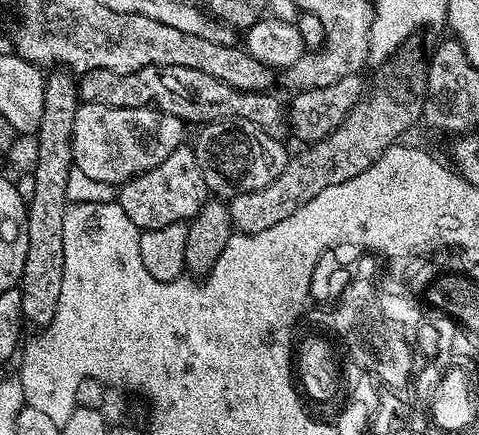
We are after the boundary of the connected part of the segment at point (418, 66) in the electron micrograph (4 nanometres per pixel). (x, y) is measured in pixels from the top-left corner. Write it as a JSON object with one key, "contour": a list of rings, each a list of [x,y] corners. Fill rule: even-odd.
{"contour":[[[408,50],[397,51],[390,60],[379,65],[376,85],[371,85],[370,95],[360,100],[346,114],[342,126],[338,126],[326,138],[314,144],[301,147],[301,152],[286,162],[282,174],[274,178],[260,190],[238,194],[227,201],[236,232],[261,232],[270,226],[290,218],[310,198],[322,194],[326,186],[334,186],[362,174],[380,157],[386,149],[393,147],[396,140],[407,128],[421,123],[424,114],[424,86],[426,83],[426,64]]]}

